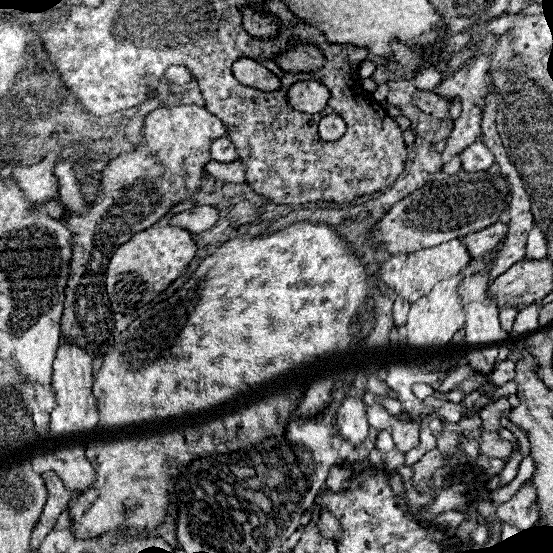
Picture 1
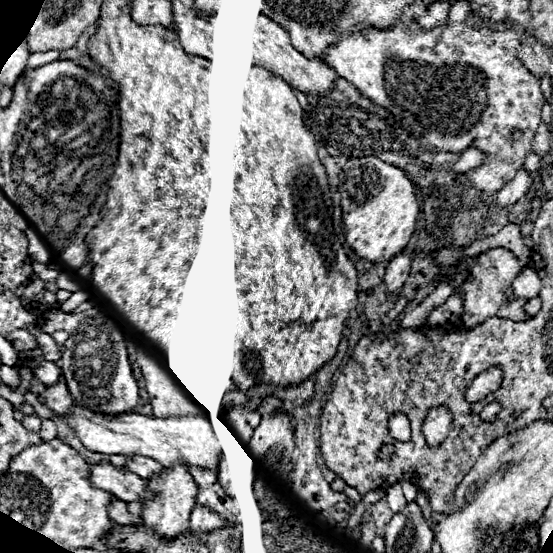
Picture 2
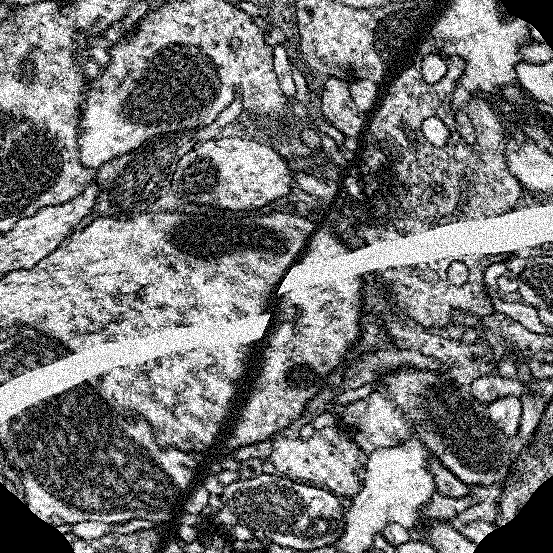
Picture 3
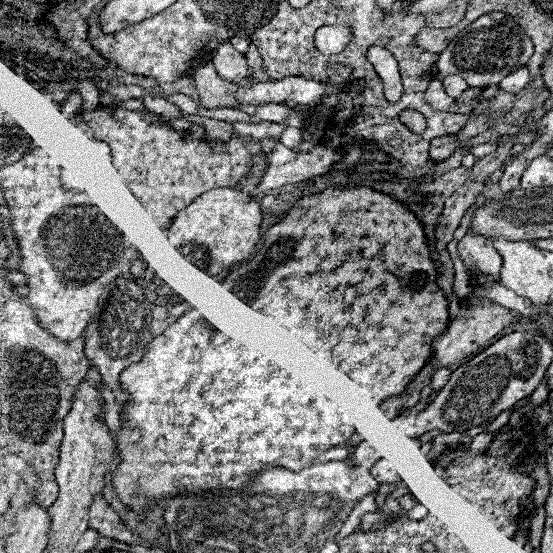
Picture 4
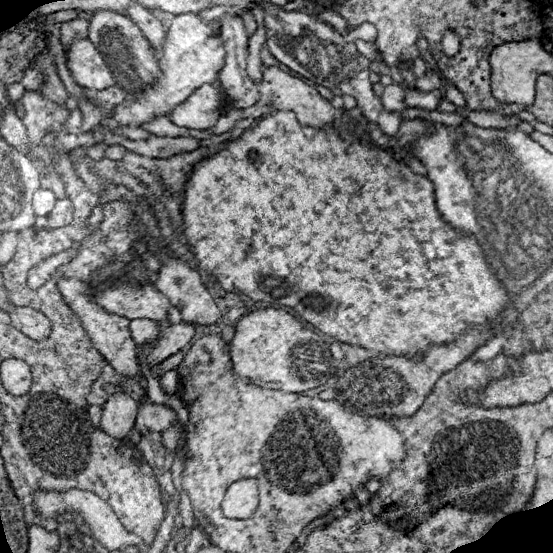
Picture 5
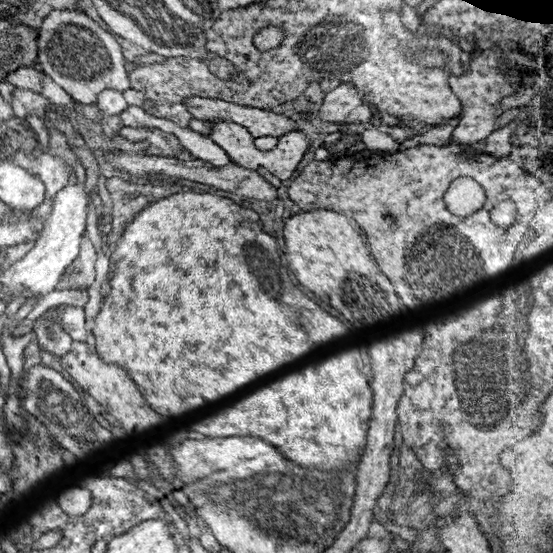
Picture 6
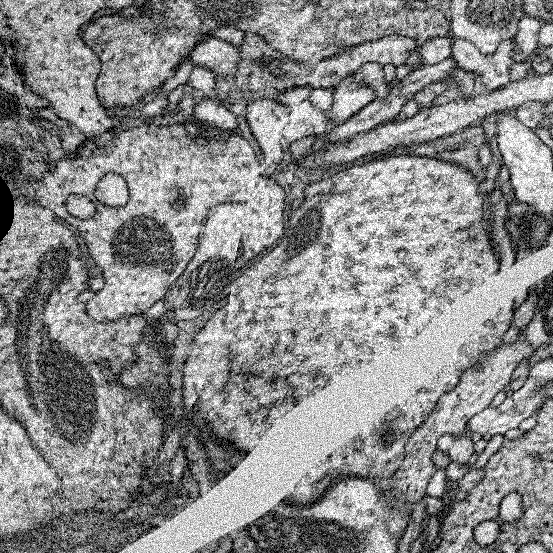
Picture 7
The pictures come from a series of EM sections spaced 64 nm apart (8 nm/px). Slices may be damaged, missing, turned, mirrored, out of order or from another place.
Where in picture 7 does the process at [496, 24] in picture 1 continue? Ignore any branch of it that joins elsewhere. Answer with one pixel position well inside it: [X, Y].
[489, 9]

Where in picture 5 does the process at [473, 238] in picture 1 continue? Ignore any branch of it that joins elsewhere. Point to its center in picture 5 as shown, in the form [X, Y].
[150, 26]

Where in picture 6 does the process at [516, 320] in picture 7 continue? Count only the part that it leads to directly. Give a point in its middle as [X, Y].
[72, 319]

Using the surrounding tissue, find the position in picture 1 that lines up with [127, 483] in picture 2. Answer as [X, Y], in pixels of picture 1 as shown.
[527, 314]

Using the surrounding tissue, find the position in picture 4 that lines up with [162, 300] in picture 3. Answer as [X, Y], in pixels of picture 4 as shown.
[229, 383]

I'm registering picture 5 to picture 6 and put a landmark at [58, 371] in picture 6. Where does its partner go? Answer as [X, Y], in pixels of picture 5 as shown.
[285, 64]

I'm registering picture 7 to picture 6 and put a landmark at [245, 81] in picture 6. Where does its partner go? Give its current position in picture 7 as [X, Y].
[351, 17]

